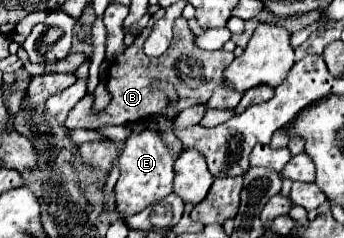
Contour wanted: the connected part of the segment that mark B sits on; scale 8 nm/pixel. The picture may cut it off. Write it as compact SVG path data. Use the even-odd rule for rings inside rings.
M178 18L174 22L174 38L170 48L160 56L160 58L148 58L142 52L142 44L150 34L150 26L148 24L134 40L134 44L130 48L126 48L112 64L110 72L108 72L108 80L106 80L106 90L112 96L110 104L96 112L94 110L94 96L86 94L78 106L68 114L64 126L68 130L98 130L104 126L118 126L118 124L126 124L126 122L138 122L146 118L164 115L169 119L174 119L184 108L190 108L194 104L204 104L208 102L208 98L212 96L212 90L216 86L220 86L222 82L222 72L224 68L234 60L232 52L226 50L214 50L214 52L206 52L196 48L194 44L194 34L190 32L188 24L184 18ZM154 80L165 80L170 82L178 94L178 103L176 106L170 105L166 94L159 88L152 86Z

